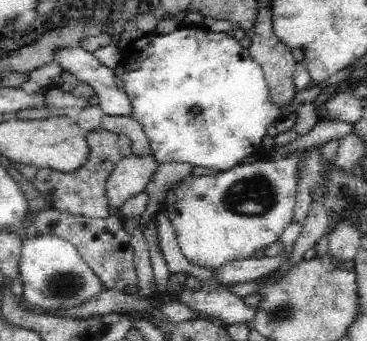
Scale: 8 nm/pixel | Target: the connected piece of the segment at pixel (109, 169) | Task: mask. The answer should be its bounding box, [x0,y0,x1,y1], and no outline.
[33,129,131,219]

